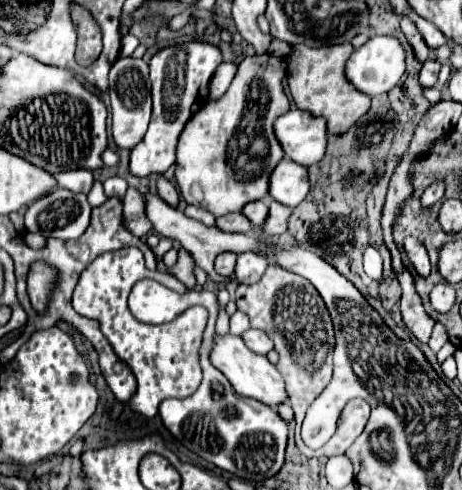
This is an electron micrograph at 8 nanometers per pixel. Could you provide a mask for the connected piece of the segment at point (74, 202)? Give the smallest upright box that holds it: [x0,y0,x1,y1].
[25,188,91,240]

